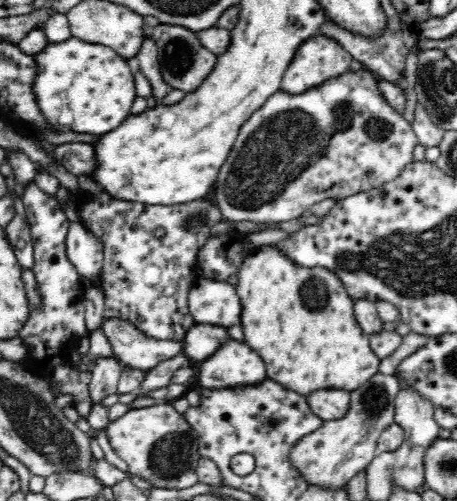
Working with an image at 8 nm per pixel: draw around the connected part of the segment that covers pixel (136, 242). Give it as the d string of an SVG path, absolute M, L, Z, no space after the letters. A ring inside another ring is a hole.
M102 186L101 192L94 197L88 198L81 194L77 198L79 200L78 208L79 213L81 213L81 223L85 225L92 233L94 233L95 236L98 236L104 246L102 272L100 273L100 277L98 279L100 287L103 288L104 291L104 318L126 319L131 322L131 324L133 324L140 332L143 332L144 335L147 335L148 338L151 339L175 342L184 341L187 330L196 324L194 317L191 316L191 313L189 313L189 292L191 292L191 288L195 288L195 282L198 282L199 277L201 276L200 268L198 266L198 254L201 247L210 237L209 231L211 228L213 228L217 222L221 222L222 216L219 207L217 207L211 199L206 198L194 200L185 204L181 203L171 205L141 204L139 202L131 202L130 200L117 200L110 194L107 194ZM193 216L194 218L200 218L202 221L196 226L195 230L187 229L187 227L185 227L185 222L187 222L189 218L193 218Z

